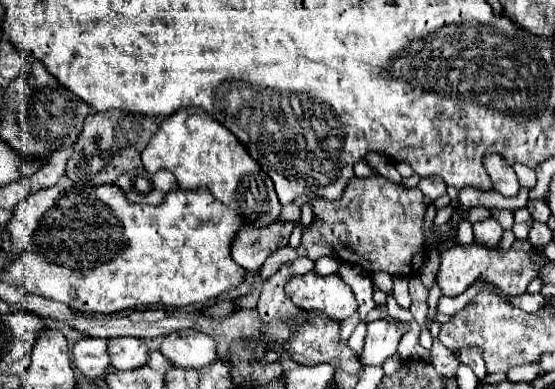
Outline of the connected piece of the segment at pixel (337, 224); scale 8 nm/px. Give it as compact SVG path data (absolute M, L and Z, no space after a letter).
M370 175L368 179L352 177L344 189L344 195L336 201L312 199L314 223L304 229L302 241L296 249L282 247L270 259L264 261L258 275L262 279L274 275L282 263L294 261L298 257L310 257L316 261L322 255L338 257L340 261L362 267L368 273L386 271L390 275L414 275L428 251L428 241L424 237L424 215L426 205L418 189L408 189L404 185L392 183L382 175Z

